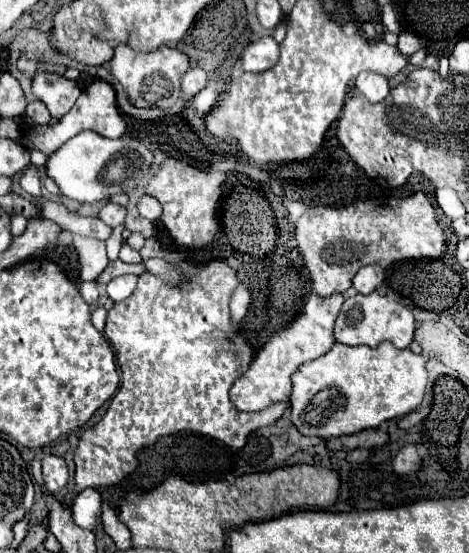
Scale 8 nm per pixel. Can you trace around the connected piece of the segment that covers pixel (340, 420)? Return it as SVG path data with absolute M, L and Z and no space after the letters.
M383 341L379 347L371 349L367 345L341 345L335 343L321 359L303 363L293 377L291 391L291 421L303 435L319 435L319 437L341 437L359 433L363 429L379 427L383 421L399 419L415 411L427 387L427 357L415 355L409 349L397 349L391 343Z

